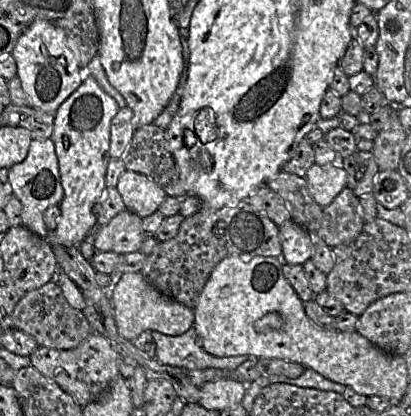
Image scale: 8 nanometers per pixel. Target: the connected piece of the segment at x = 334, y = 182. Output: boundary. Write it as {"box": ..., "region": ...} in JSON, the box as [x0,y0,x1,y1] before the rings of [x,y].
{"box":[306,157,346,208],"region":[[[337,157],[331,164],[315,163],[306,173],[308,191],[322,208],[328,206],[346,186],[346,172],[341,160]]]}

